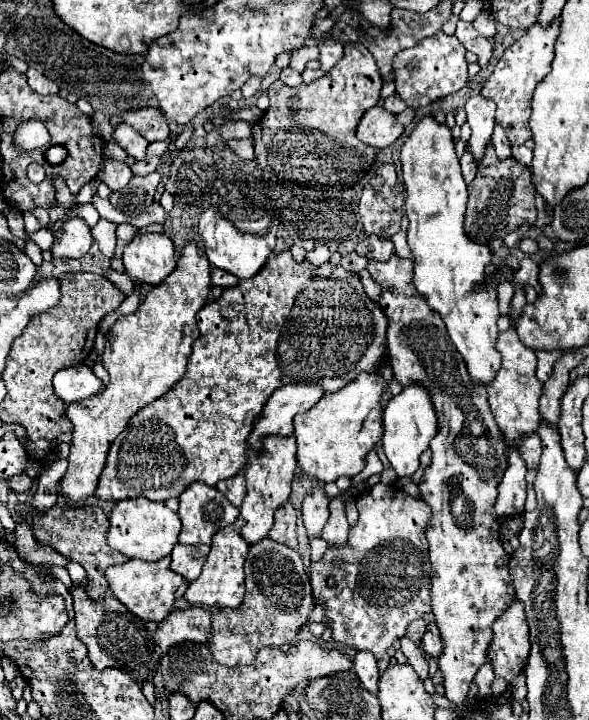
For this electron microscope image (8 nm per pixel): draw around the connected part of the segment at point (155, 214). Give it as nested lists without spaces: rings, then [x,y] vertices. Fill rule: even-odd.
[[[150,203],[150,207],[146,207],[146,213],[142,213],[140,217],[134,217],[134,227],[140,229],[144,225],[150,225],[150,223],[164,223],[166,221],[166,213],[164,213],[164,207],[160,203]]]

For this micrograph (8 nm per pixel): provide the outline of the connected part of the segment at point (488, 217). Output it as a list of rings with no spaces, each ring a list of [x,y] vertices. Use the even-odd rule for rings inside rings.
[[[492,145],[486,147],[486,155],[478,163],[478,173],[468,185],[468,209],[464,229],[474,243],[490,245],[494,239],[504,239],[508,233],[516,231],[524,221],[536,221],[536,203],[534,203],[534,185],[530,179],[530,169],[518,163],[514,157],[498,159]]]

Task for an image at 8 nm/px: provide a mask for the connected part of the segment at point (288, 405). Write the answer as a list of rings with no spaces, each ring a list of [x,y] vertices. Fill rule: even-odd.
[[[284,385],[272,393],[262,413],[254,421],[254,429],[248,437],[248,445],[254,451],[262,449],[262,439],[268,435],[292,435],[292,419],[298,413],[314,407],[322,397],[320,387],[312,385]]]

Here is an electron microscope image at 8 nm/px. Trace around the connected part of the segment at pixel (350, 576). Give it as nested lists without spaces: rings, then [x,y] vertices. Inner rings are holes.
[[[378,483],[366,495],[358,499],[358,523],[350,529],[348,543],[344,547],[334,547],[325,552],[318,562],[310,566],[310,583],[316,604],[326,607],[326,619],[332,625],[332,637],[356,649],[368,649],[378,659],[379,671],[386,671],[390,665],[388,649],[396,639],[400,639],[406,627],[430,611],[431,565],[428,556],[428,541],[424,537],[424,527],[430,521],[430,507],[422,499],[396,497],[394,491]],[[328,577],[336,579],[334,587],[325,587]]]

